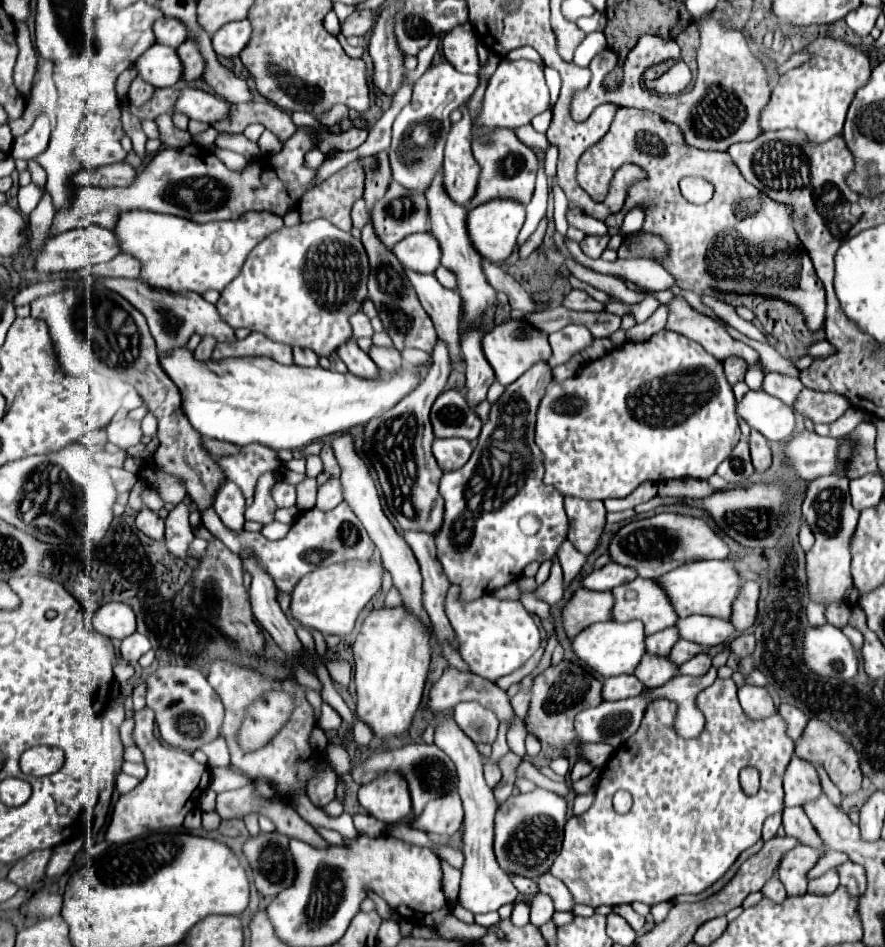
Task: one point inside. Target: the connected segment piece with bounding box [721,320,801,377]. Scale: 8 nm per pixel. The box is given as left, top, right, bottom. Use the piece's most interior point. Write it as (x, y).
(772, 360)

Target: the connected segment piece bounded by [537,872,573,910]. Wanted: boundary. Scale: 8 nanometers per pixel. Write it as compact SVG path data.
M547 872L547 874L539 876L537 884L539 884L539 890L553 900L555 910L571 910L573 908L573 898L571 898L567 886L559 878L555 878L553 874Z

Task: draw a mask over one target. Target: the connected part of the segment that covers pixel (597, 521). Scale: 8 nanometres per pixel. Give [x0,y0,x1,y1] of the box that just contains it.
[565,498,607,556]

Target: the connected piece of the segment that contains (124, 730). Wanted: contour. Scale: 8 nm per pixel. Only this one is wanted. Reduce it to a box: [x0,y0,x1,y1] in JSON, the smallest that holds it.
[121,716,135,746]

